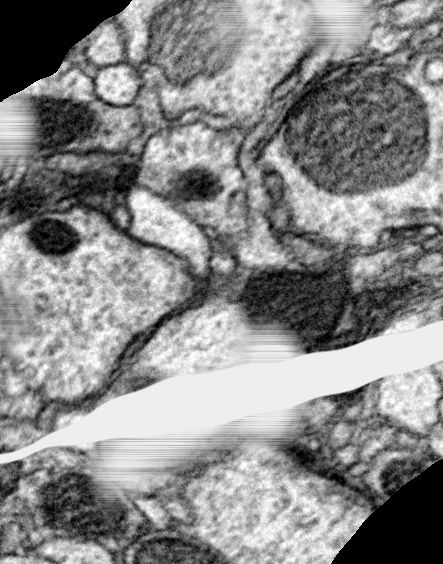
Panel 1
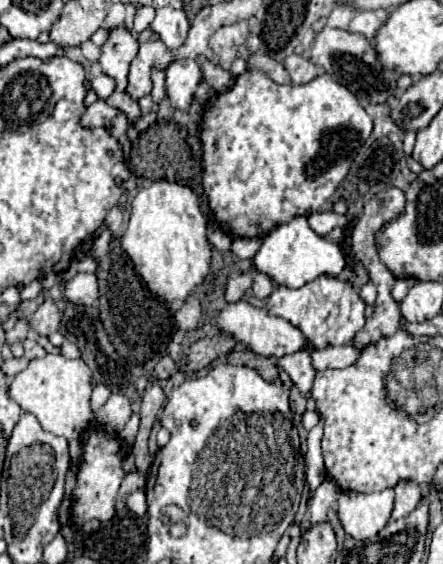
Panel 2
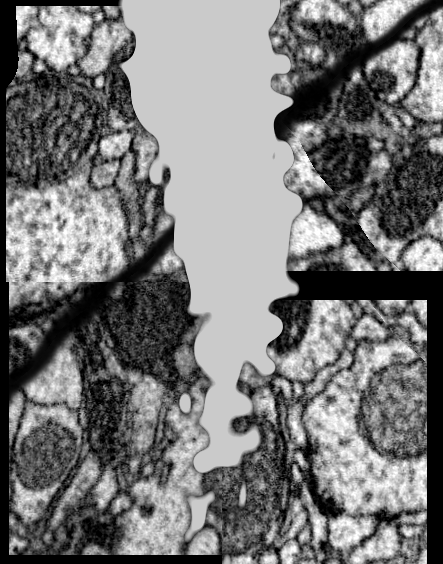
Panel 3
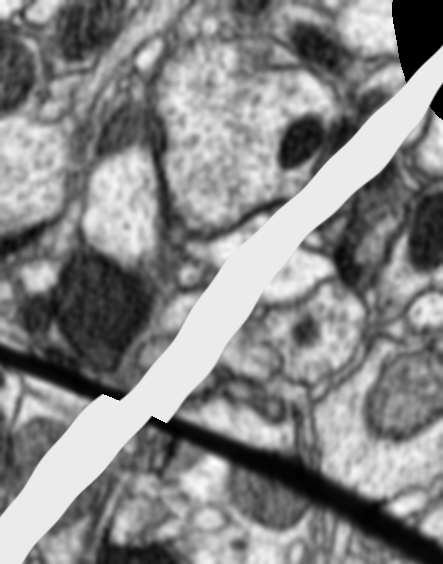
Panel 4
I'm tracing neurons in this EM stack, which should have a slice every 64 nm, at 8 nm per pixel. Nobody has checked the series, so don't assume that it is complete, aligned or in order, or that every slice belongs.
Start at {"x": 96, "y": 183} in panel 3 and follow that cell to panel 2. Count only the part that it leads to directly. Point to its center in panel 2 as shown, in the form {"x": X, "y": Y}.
{"x": 99, "y": 115}

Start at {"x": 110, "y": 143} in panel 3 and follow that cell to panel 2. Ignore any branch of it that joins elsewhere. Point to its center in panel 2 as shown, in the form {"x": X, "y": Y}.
{"x": 120, "y": 101}

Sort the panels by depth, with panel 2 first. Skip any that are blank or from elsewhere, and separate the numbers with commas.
2, 4, 1, 3

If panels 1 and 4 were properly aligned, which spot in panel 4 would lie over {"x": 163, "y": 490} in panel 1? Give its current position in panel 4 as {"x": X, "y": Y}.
{"x": 70, "y": 108}

